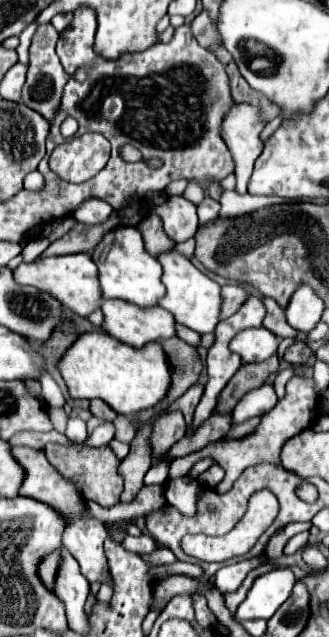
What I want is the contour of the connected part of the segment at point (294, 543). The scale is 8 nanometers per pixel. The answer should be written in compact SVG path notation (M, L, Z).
M303 531L303 533L295 535L295 537L291 537L291 539L287 541L287 545L285 545L285 555L291 555L291 553L295 553L297 549L305 547L307 543L309 543L309 531Z

